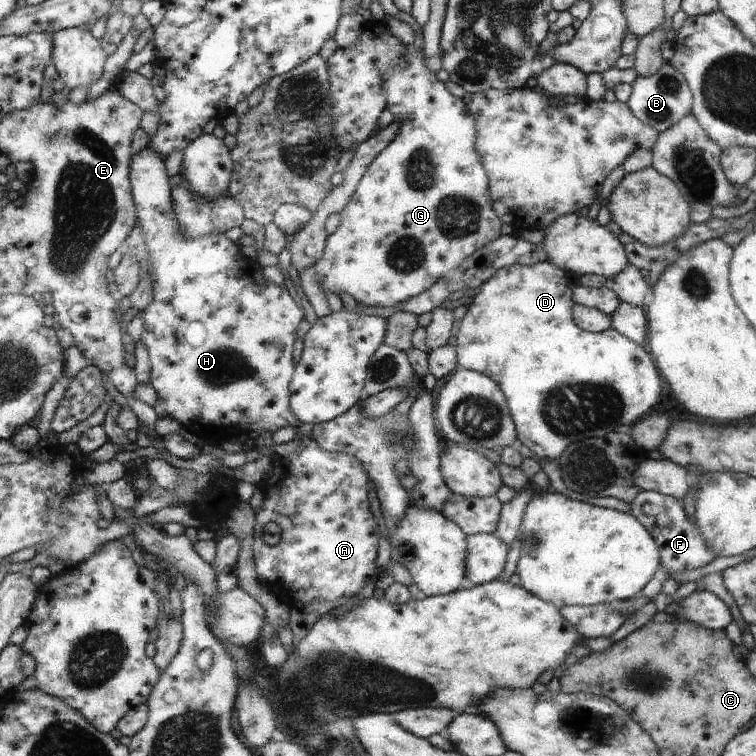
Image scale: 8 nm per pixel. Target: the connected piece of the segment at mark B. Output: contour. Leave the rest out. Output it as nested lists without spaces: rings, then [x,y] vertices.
[[[663,62],[654,73],[637,75],[630,82],[630,93],[624,103],[639,122],[660,133],[671,128],[680,118],[690,113],[692,96],[683,75],[672,65]]]

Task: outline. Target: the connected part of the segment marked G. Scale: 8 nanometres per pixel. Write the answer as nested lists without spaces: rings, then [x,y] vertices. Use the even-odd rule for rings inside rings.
[[[407,45],[407,52],[403,56],[403,64],[390,68],[386,72],[386,82],[384,90],[388,109],[394,113],[395,118],[403,117],[406,123],[397,138],[373,161],[367,174],[359,183],[357,192],[353,195],[351,202],[347,204],[345,210],[340,212],[341,226],[339,230],[328,236],[327,248],[323,256],[314,264],[318,281],[325,292],[329,291],[338,296],[341,292],[346,292],[352,296],[359,307],[373,307],[376,309],[390,309],[394,306],[402,305],[410,298],[418,297],[428,291],[435,283],[449,276],[461,267],[467,257],[483,245],[494,241],[499,234],[499,219],[493,212],[491,200],[489,200],[488,178],[486,169],[482,166],[481,159],[475,150],[475,124],[473,119],[467,114],[466,102],[461,97],[455,97],[447,88],[445,83],[437,80],[435,73],[427,66],[425,55],[421,50],[415,50],[412,45]]]

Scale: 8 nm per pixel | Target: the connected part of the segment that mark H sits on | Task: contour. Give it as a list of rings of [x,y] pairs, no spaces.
[[[149,145],[132,156],[130,179],[154,276],[153,300],[139,317],[144,327],[141,342],[150,354],[150,384],[159,395],[159,402],[154,406],[157,414],[175,419],[211,445],[242,434],[255,439],[271,437],[284,428],[301,428],[304,422],[292,410],[290,386],[296,371],[293,348],[305,312],[289,283],[276,286],[267,280],[257,262],[241,253],[241,242],[232,242],[225,233],[196,239],[185,234],[174,218],[171,177],[167,174],[165,158]]]

